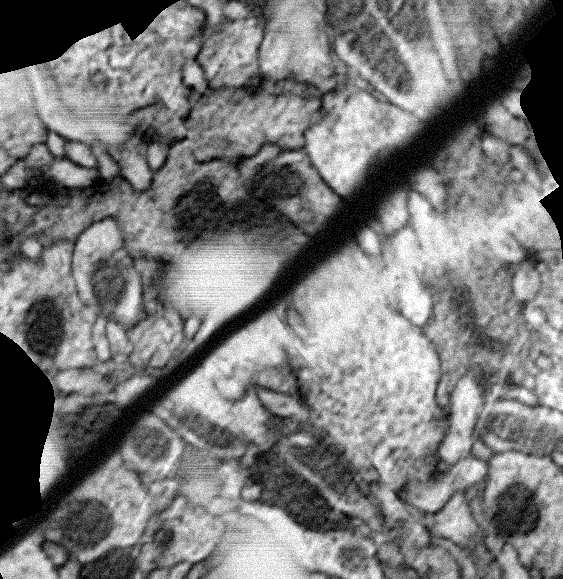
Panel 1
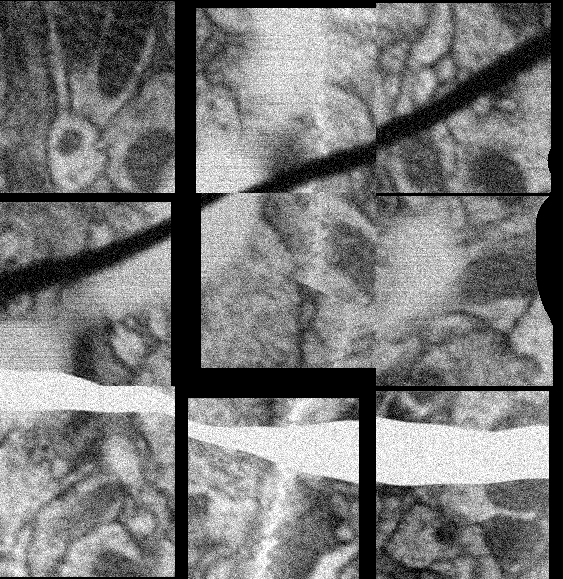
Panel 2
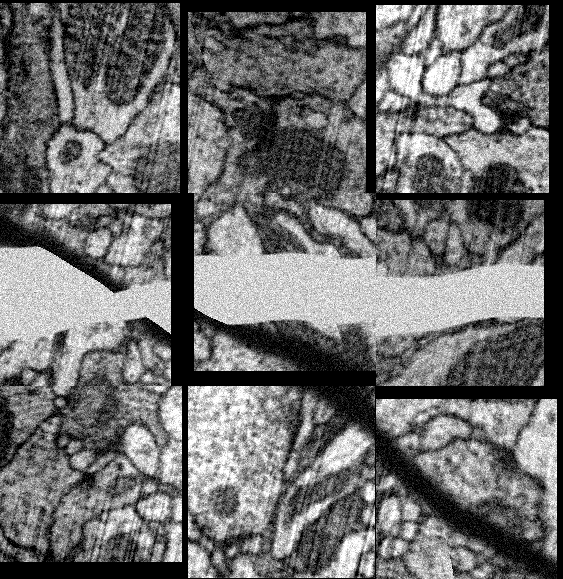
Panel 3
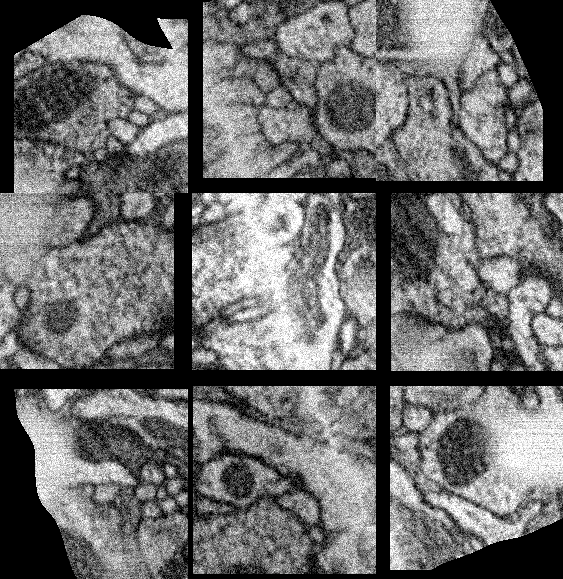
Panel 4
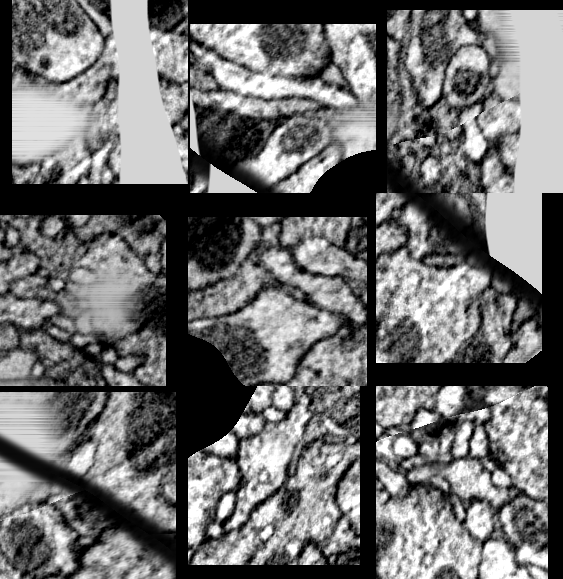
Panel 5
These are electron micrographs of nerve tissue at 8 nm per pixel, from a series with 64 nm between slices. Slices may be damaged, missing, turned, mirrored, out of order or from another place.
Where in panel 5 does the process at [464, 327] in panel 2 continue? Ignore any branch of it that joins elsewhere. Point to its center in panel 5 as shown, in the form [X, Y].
[389, 237]

